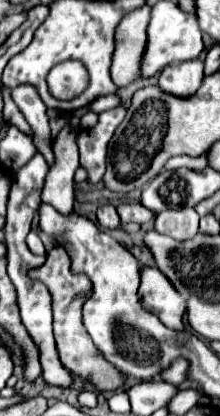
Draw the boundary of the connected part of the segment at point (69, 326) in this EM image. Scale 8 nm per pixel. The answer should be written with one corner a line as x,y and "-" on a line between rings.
54,248
48,258
46,264
42,268
30,270
32,278
42,280
50,294
52,294
52,312
54,312
54,334
56,334
56,346
64,348
64,352
60,352
60,358
64,360
64,366
72,372
76,372
82,378
88,378
100,392
104,390
114,390
118,386
122,386
124,378
122,374
96,350
96,346
92,344
84,324
82,324
82,304
86,300
86,296
90,294
90,280
86,276
76,276
70,272
70,258
66,254
64,248

